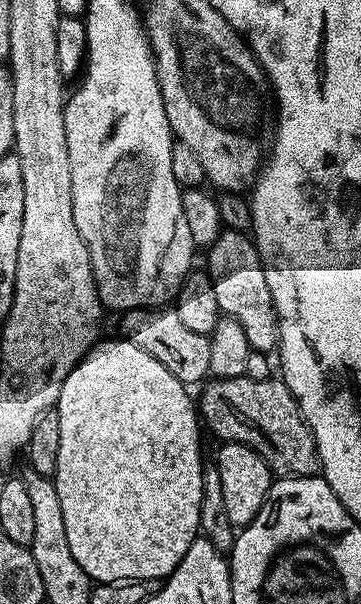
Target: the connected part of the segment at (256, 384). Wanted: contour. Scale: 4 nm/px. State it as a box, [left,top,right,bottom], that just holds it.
[200,379,319,478]

